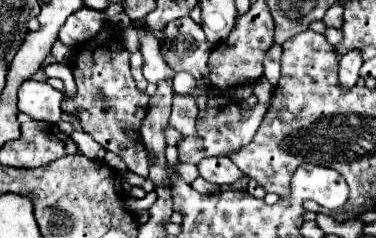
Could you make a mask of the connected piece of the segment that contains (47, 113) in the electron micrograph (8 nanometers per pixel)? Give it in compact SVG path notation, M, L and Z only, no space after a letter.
M26 80L18 90L18 108L24 114L30 114L36 120L58 122L62 118L62 102L66 100L64 92L54 90L46 82Z

